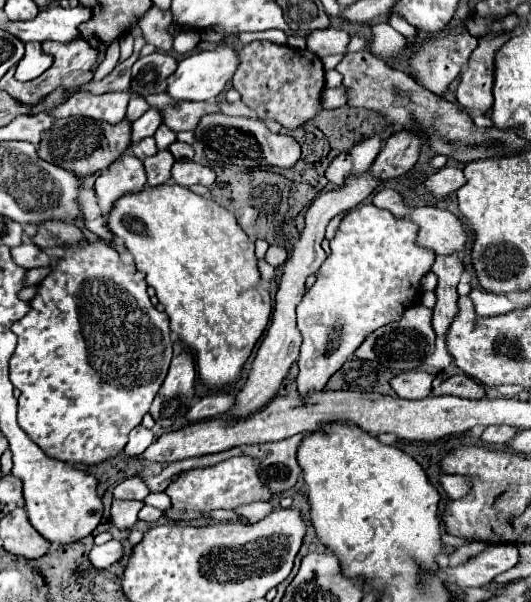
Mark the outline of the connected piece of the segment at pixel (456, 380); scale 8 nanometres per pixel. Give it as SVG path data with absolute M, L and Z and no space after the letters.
M459 374L459 376L451 376L445 382L441 382L439 386L435 386L431 394L433 396L447 396L447 394L451 394L451 396L459 396L459 398L477 400L477 398L485 396L485 388L481 384L477 384L473 378L469 378L465 374Z

